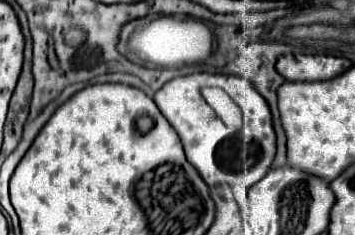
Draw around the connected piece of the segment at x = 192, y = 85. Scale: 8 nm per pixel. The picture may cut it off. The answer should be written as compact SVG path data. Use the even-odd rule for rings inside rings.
M191 73L185 77L175 77L169 83L165 83L155 93L153 99L159 111L163 113L163 117L177 131L189 163L201 173L203 181L209 187L223 183L247 187L259 181L261 177L265 177L265 173L269 171L269 165L275 157L275 131L271 123L271 111L267 101L255 91L255 87L247 79L239 75ZM201 87L223 89L239 105L243 115L243 125L239 129L225 125L201 97L199 93ZM235 159L237 159L237 167L235 167ZM253 165L255 165L255 179L251 179Z

